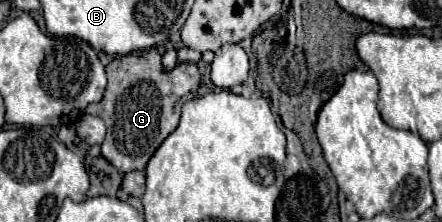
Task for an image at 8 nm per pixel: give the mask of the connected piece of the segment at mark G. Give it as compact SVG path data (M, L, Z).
M152 47L144 53L130 53L112 59L106 67L106 73L108 87L104 99L86 107L86 113L98 115L108 127L106 139L102 143L102 157L108 159L120 173L134 169L142 171L160 143L178 125L180 111L176 111L176 101L188 93L190 99L196 97L200 71L194 63L178 63L174 69L166 71L162 67L162 55Z

